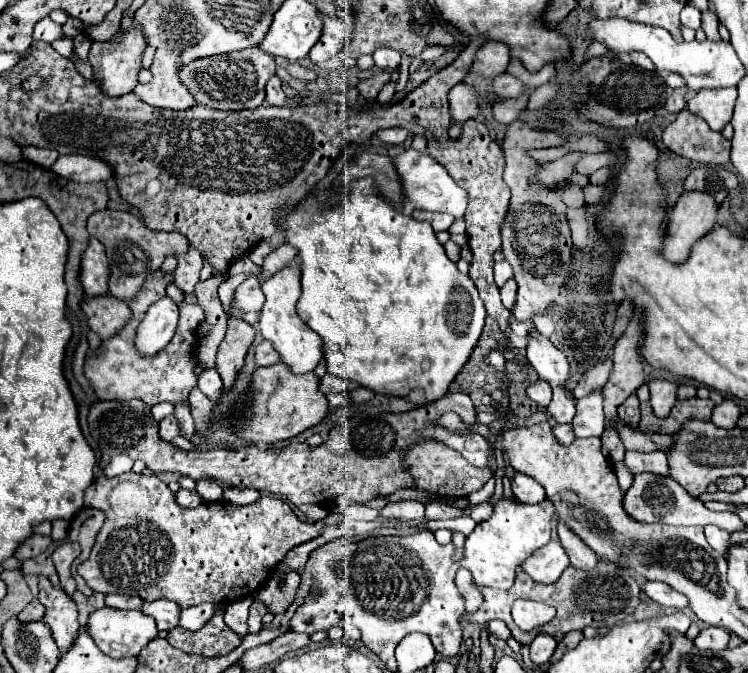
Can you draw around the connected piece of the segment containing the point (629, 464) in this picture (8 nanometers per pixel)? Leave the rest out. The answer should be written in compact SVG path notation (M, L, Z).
M634 450L625 451L625 459L623 459L625 467L633 473L639 475L643 472L661 473L667 475L667 455L663 451L654 451L651 453L643 453Z

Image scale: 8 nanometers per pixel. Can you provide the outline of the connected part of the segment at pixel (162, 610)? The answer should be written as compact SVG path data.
M159 599L151 603L143 603L141 611L157 621L159 631L171 631L179 625L179 605L175 605L175 601Z

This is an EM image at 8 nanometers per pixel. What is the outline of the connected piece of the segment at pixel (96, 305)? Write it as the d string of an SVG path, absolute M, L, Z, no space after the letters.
M109 293L99 297L87 297L83 301L83 311L87 313L89 329L95 331L101 339L115 335L131 315L129 307Z

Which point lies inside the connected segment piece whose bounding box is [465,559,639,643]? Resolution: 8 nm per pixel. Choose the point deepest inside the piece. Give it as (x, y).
(606, 595)

